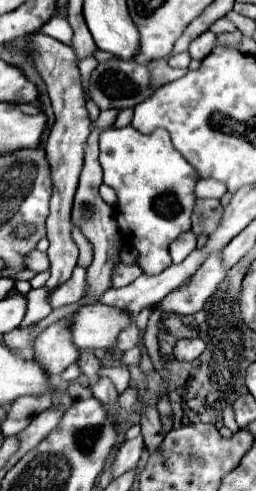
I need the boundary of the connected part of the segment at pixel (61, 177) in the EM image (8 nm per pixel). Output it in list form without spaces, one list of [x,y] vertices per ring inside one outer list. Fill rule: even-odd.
[[[32,33],[28,37],[28,53],[32,57],[34,69],[38,71],[38,75],[42,77],[42,81],[46,83],[48,95],[52,99],[52,107],[56,113],[56,123],[46,139],[46,157],[50,163],[50,171],[52,171],[52,199],[50,199],[50,215],[46,219],[46,229],[48,229],[48,257],[50,257],[50,279],[44,287],[40,289],[30,289],[30,293],[26,295],[26,315],[20,323],[20,327],[30,327],[36,325],[38,321],[42,321],[44,317],[50,315],[52,307],[50,307],[50,291],[56,289],[58,285],[62,285],[64,281],[70,279],[72,269],[76,267],[78,261],[78,247],[72,241],[72,221],[70,221],[70,211],[72,211],[72,201],[74,201],[74,191],[78,187],[78,177],[82,171],[82,163],[84,163],[84,145],[86,139],[90,135],[90,113],[86,109],[86,97],[82,91],[82,81],[80,81],[80,71],[78,71],[78,63],[76,63],[76,53],[70,45],[64,45],[44,33]]]

